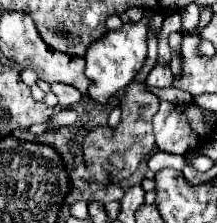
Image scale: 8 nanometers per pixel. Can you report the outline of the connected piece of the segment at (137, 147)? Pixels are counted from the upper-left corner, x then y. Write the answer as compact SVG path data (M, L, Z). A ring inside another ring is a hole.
M129 83L127 91L121 99L121 123L119 127L111 129L107 127L95 127L87 133L83 141L83 159L87 169L97 181L105 181L107 185L121 183L127 179L139 163L149 157L151 149L155 147L155 137L153 137L153 125L151 119L159 109L159 99L147 89L145 83Z

